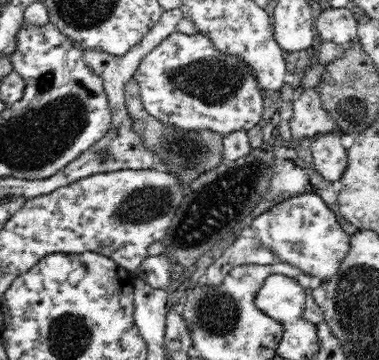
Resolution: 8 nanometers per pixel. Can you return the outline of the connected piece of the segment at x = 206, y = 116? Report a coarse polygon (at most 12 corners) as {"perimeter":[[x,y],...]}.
{"perimeter":[[171,33],[132,79],[161,126],[261,124],[253,68]]}

